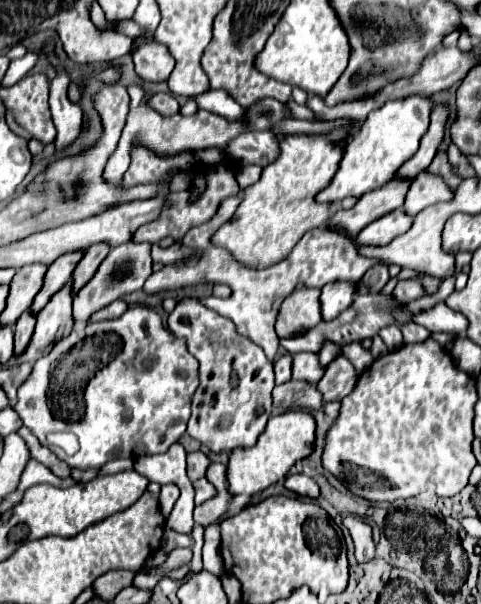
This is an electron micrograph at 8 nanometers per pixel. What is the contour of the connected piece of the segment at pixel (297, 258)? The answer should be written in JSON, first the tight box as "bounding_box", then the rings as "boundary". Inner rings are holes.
{"bounding_box":[144,196,378,360],"boundary":[[[240,196],[234,198],[226,198],[218,210],[218,214],[192,228],[182,244],[184,246],[194,246],[202,252],[202,258],[196,264],[186,264],[186,266],[164,266],[160,272],[154,272],[146,284],[144,284],[144,292],[146,294],[160,294],[171,288],[179,288],[186,286],[195,286],[203,282],[214,282],[214,284],[228,284],[232,286],[232,294],[228,298],[220,298],[220,308],[218,314],[232,318],[232,322],[236,324],[236,328],[240,330],[240,334],[252,338],[252,342],[256,342],[266,356],[272,360],[278,346],[280,346],[280,338],[274,332],[274,322],[280,310],[282,300],[294,292],[296,286],[304,284],[308,288],[322,288],[324,284],[336,281],[358,282],[364,272],[378,264],[378,260],[374,258],[366,258],[358,252],[358,248],[352,244],[352,238],[348,236],[340,236],[338,232],[330,232],[326,230],[326,226],[308,230],[298,244],[292,248],[292,252],[288,254],[288,258],[284,258],[278,264],[272,264],[264,270],[252,270],[246,266],[240,266],[238,262],[234,262],[232,258],[228,258],[226,250],[220,250],[216,246],[210,244],[210,236],[232,218],[236,206],[240,204]]]}

